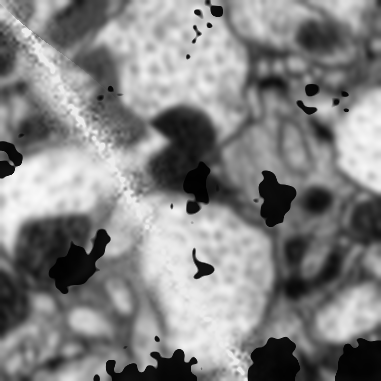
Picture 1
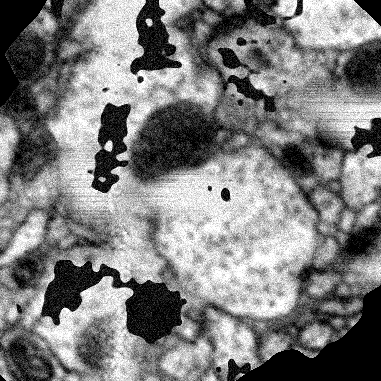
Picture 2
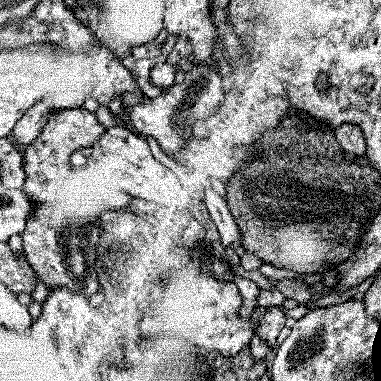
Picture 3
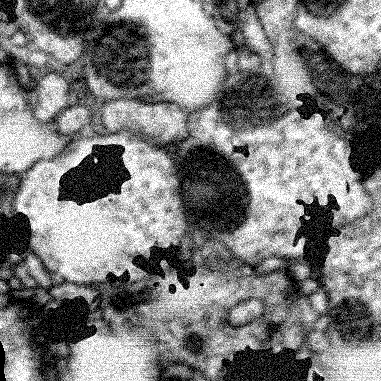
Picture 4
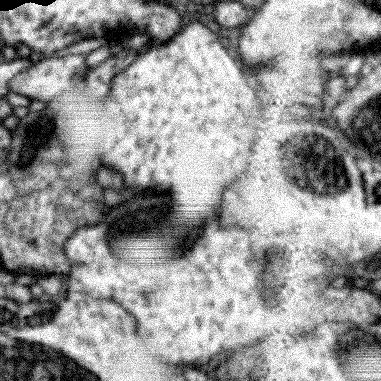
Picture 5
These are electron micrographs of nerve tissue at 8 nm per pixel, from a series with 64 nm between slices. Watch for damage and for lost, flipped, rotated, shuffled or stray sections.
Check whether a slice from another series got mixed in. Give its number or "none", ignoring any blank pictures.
3

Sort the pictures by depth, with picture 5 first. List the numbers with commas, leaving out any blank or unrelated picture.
5, 2, 4, 1

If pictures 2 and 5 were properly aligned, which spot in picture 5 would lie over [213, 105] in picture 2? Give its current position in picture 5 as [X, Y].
[93, 231]

